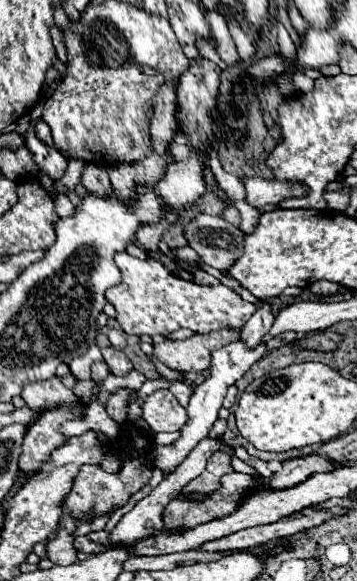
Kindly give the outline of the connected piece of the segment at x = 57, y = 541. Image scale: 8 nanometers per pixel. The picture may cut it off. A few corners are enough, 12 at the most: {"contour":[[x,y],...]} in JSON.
{"contour":[[68,511],[58,531],[46,539],[46,555],[54,565],[76,561],[74,531],[80,519]]}

